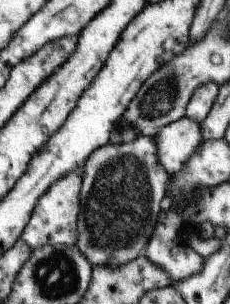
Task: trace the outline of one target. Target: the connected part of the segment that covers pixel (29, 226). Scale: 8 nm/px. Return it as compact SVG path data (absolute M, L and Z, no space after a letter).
M79 169L67 172L53 182L37 198L31 215L21 232L20 238L30 247L37 249L42 245L72 246L77 239L77 214L79 213L79 192L82 185L82 172Z

